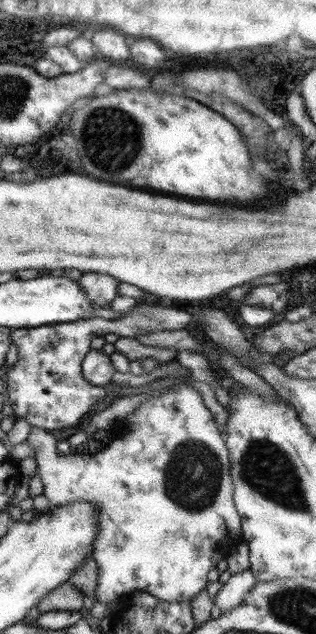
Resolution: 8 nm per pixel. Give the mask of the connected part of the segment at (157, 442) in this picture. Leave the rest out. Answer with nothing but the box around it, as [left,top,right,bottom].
[26,385,243,610]

